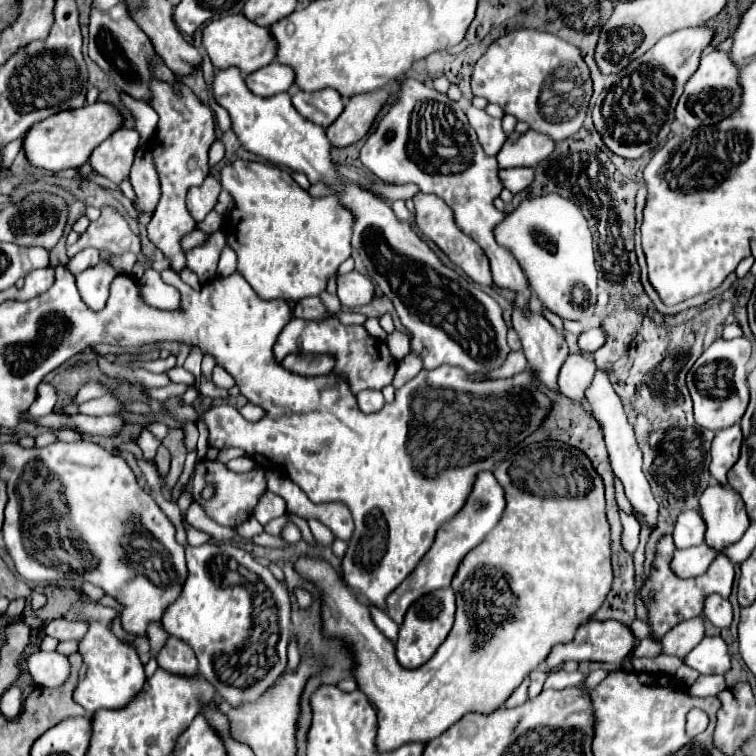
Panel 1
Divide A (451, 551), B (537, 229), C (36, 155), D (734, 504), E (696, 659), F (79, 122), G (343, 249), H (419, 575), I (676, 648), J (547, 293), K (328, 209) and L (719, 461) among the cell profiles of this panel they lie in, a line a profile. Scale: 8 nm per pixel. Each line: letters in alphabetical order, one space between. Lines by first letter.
A H
B J
C F
D
E
G K
I
L

